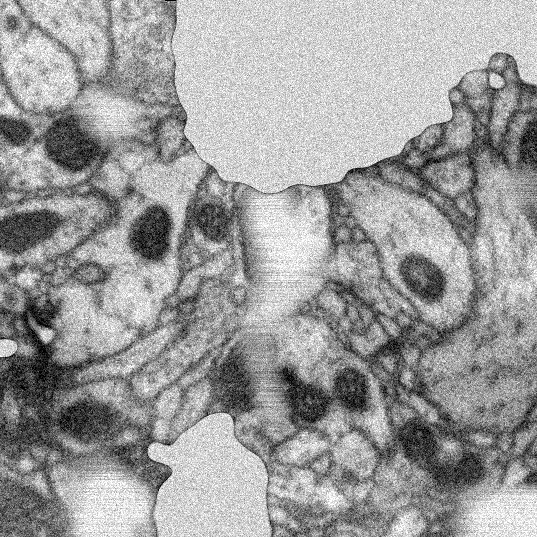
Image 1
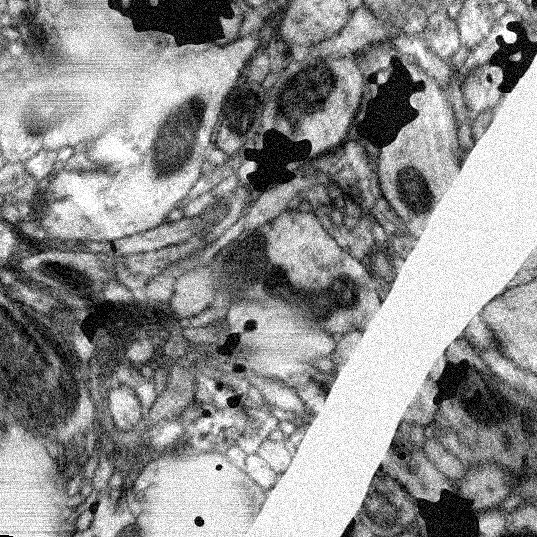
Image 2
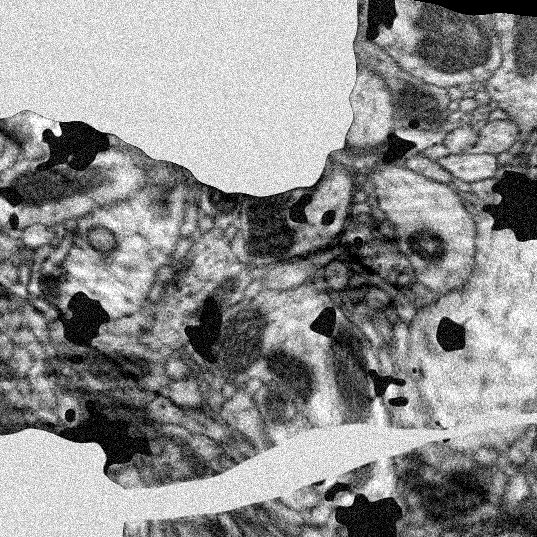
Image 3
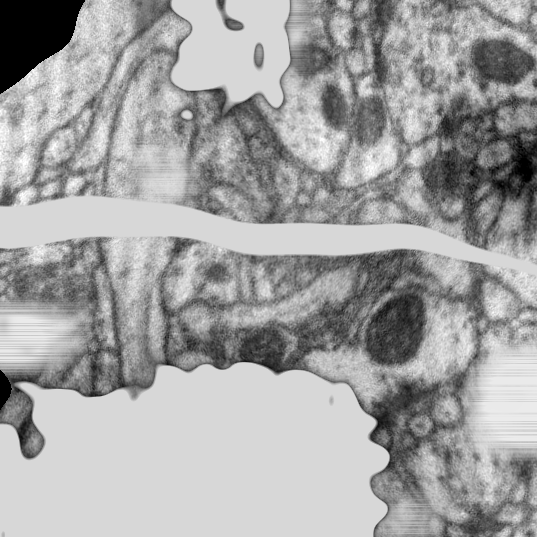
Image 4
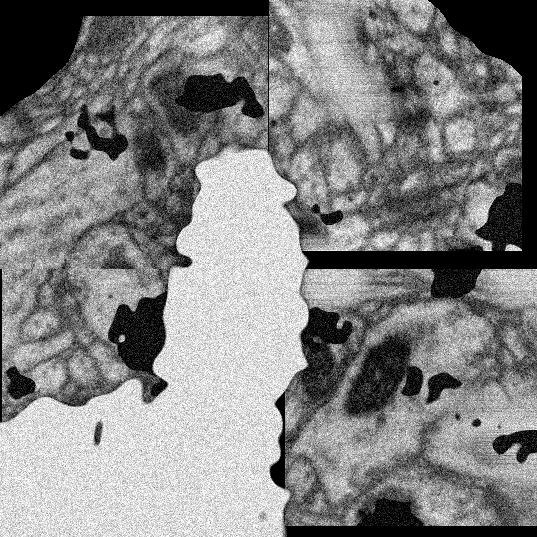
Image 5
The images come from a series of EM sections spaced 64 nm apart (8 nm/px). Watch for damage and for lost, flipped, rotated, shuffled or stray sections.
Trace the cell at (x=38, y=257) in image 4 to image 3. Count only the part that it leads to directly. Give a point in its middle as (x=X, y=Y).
(x=460, y=140)

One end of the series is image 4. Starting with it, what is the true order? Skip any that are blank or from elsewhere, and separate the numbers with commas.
4, 5, 2, 1, 3

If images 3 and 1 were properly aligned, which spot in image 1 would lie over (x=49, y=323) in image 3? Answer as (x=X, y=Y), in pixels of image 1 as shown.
(x=38, y=377)

